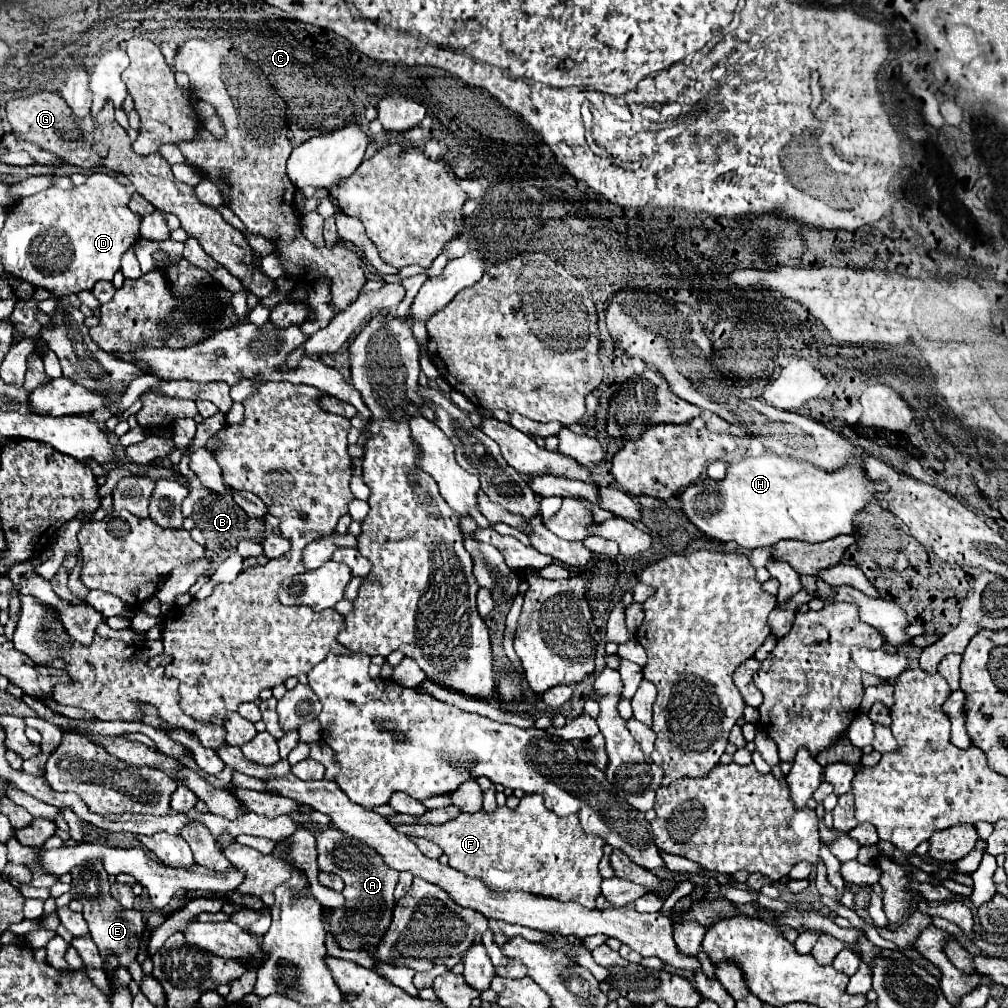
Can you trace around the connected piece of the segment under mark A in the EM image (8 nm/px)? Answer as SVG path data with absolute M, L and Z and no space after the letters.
M324 829L316 835L316 849L318 849L318 865L326 873L336 873L346 883L344 897L346 905L332 911L332 931L336 931L336 941L342 949L368 949L372 951L384 931L390 925L388 915L394 909L394 887L398 881L398 873L390 869L384 859L372 849L366 847L358 839L350 839L342 835L338 829Z

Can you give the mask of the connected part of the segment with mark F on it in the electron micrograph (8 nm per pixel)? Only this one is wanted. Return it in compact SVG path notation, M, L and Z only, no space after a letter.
M524 795L516 809L498 807L490 815L484 811L460 813L458 819L448 821L444 825L430 825L430 827L400 825L396 827L396 831L438 843L442 851L448 855L450 867L462 871L464 875L482 879L482 883L494 887L494 891L530 891L534 895L552 897L558 901L576 901L588 909L594 909L596 897L600 895L602 877L598 873L598 863L604 855L602 849L606 841L598 839L596 835L586 835L576 815L558 817L554 815L554 811L548 811L542 803L542 795Z

